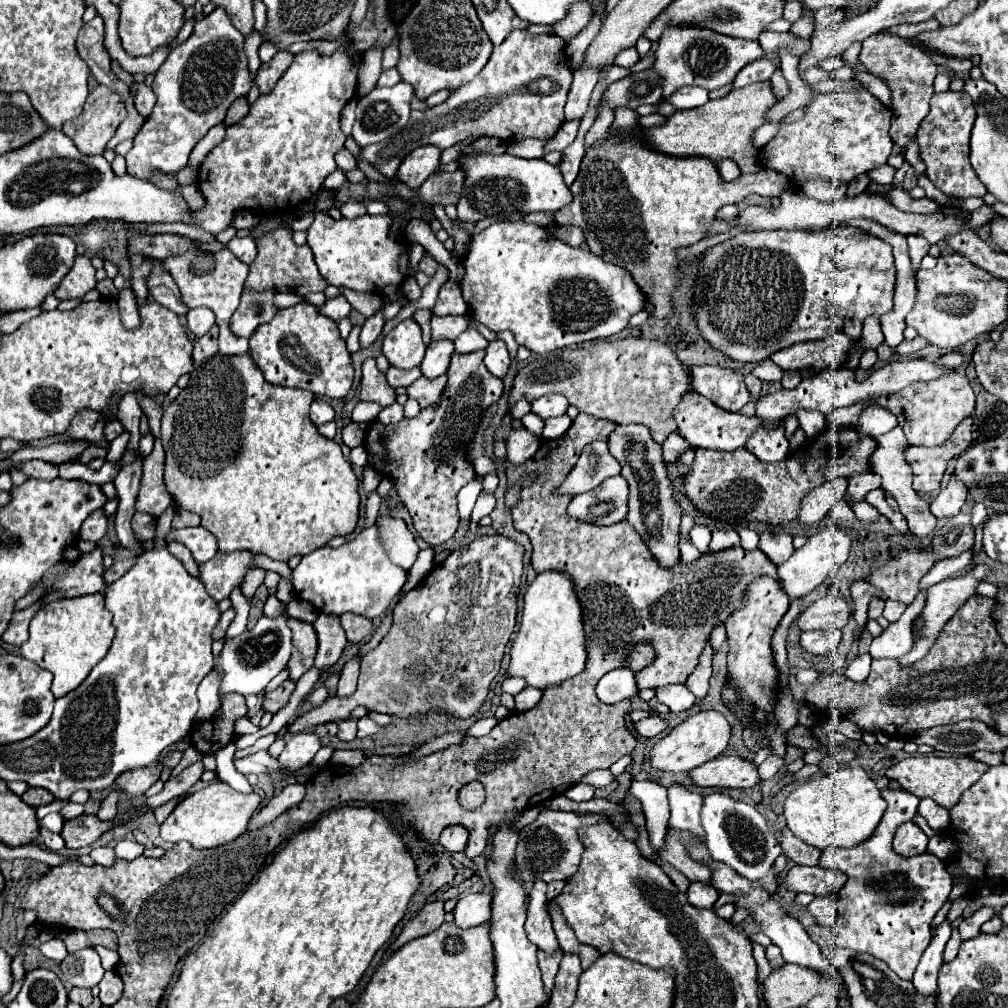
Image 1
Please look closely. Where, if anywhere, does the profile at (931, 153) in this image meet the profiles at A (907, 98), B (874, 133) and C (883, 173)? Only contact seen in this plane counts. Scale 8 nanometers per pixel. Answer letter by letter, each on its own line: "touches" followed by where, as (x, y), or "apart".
A: touches (924, 116)
B: apart
C: apart

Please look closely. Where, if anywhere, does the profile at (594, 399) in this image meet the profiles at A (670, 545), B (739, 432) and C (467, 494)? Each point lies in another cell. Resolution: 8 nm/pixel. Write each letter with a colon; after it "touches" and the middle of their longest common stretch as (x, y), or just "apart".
A: touches (644, 425)
B: touches (675, 407)
C: apart

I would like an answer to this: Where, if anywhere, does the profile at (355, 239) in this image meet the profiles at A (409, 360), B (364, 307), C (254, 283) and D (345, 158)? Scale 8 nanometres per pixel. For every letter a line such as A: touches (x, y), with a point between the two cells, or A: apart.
A: apart
B: touches (360, 292)
C: touches (316, 263)
D: apart

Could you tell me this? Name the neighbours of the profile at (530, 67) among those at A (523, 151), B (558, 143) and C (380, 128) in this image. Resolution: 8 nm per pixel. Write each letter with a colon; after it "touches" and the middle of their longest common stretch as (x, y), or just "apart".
A: touches (527, 138)
B: touches (555, 133)
C: touches (390, 135)

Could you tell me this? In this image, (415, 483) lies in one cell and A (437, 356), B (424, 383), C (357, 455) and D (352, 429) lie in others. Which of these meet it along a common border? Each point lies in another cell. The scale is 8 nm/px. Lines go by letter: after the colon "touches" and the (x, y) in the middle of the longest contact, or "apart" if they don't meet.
A: touches (449, 363)
B: touches (440, 394)
C: touches (366, 455)
D: touches (366, 434)

